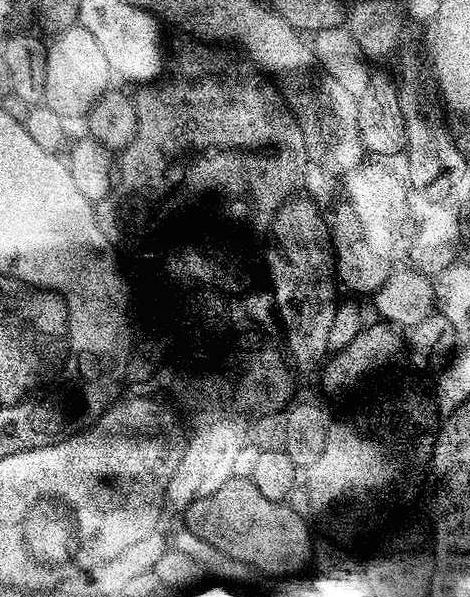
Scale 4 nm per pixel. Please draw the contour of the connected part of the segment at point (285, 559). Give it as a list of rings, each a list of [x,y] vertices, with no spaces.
[[[252,479],[227,481],[219,493],[200,499],[183,512],[184,530],[190,531],[235,561],[245,562],[254,572],[265,575],[293,577],[309,563],[313,543],[309,540],[306,516],[293,511],[285,503],[267,501]]]

